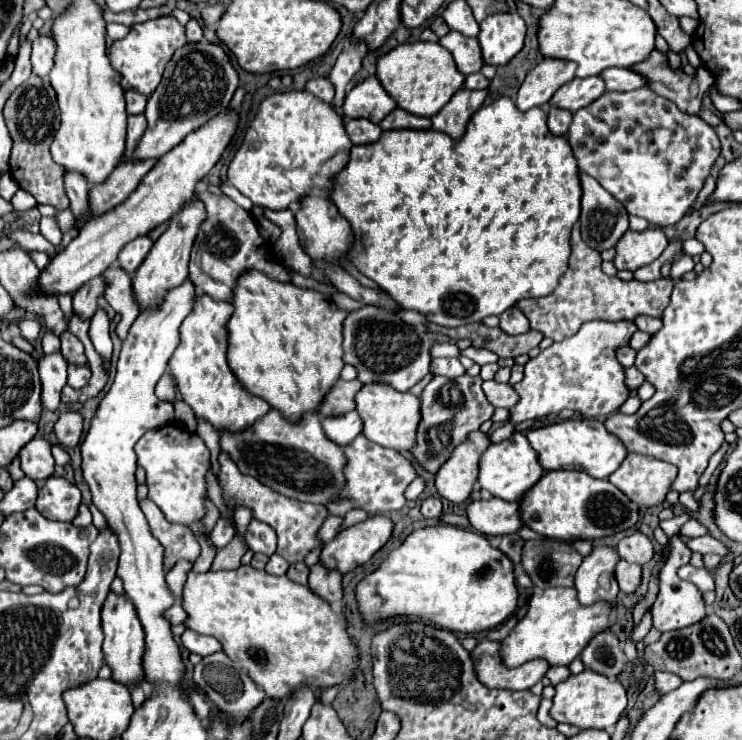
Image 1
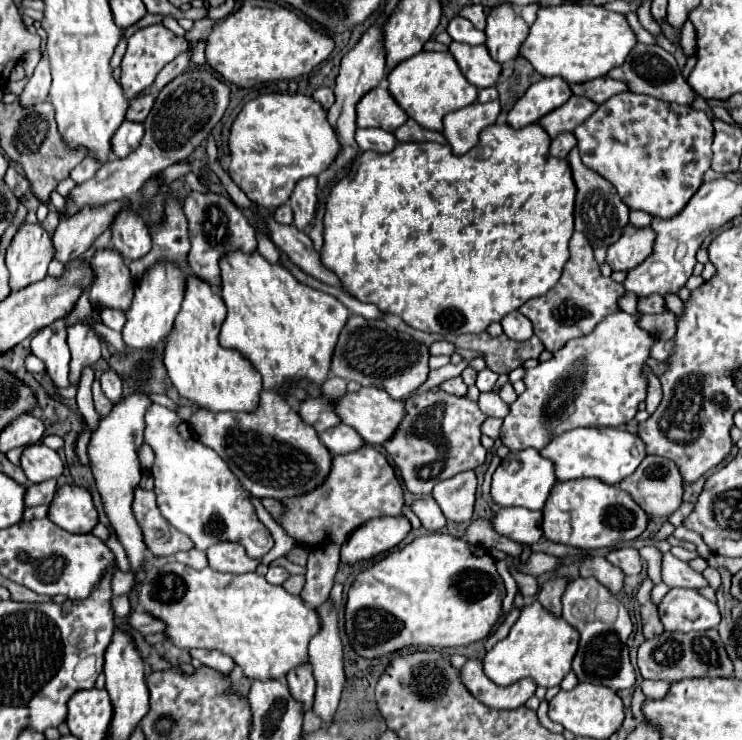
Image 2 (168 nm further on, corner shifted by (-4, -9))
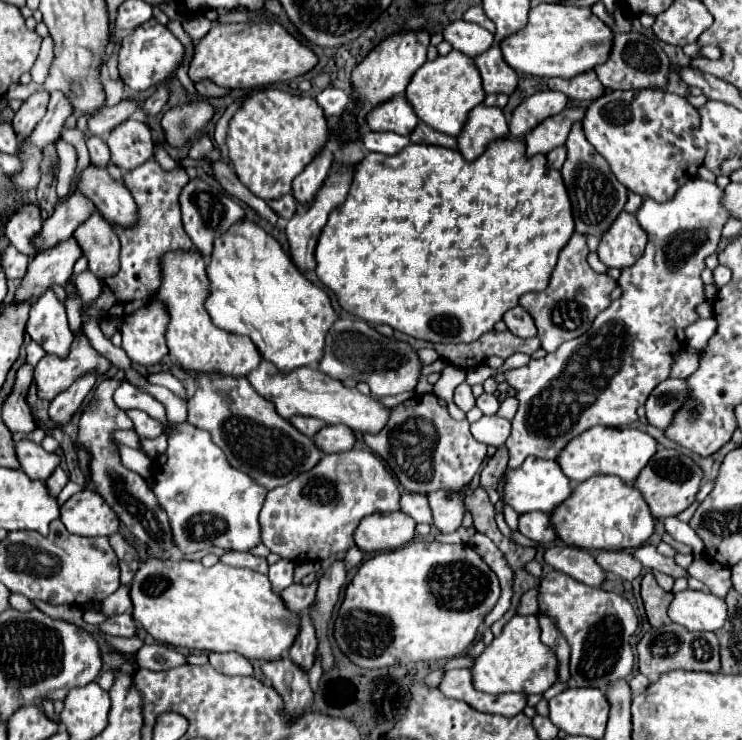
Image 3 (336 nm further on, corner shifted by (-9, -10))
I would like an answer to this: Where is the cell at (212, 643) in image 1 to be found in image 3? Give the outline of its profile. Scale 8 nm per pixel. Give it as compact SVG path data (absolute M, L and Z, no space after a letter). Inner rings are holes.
M209 653L209 663L223 675L253 675L249 659L237 653Z

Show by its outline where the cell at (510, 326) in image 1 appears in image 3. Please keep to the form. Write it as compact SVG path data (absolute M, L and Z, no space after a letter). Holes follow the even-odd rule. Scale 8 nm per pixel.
M513 307L509 309L505 315L503 315L503 321L507 325L507 329L517 335L517 337L533 337L537 333L535 329L535 323L533 323L533 317L521 307Z

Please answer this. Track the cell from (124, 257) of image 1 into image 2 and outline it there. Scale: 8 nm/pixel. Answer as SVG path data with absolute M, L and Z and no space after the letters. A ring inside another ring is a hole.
M126 206L116 216L112 230L112 246L124 258L126 264L144 258L152 250L152 238L144 220Z

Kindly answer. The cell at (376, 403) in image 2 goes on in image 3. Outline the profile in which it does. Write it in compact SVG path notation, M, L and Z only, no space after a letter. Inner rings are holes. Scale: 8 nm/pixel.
M263 359L259 367L247 375L247 379L261 397L275 405L275 411L283 419L289 419L293 415L305 415L321 419L327 425L343 423L359 433L377 433L389 417L389 409L377 403L373 395L363 395L357 389L345 387L341 381L317 371L315 367L297 367L297 371L283 373L273 363L267 363Z

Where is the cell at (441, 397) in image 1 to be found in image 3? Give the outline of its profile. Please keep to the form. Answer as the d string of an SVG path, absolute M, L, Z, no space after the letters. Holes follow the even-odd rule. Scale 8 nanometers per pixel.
M415 393L411 399L391 407L391 415L387 425L375 433L375 435L363 435L363 441L367 447L371 447L389 467L389 471L397 477L403 489L413 493L429 495L433 491L445 489L445 491L459 491L463 485L467 485L473 475L481 469L485 457L487 457L487 445L475 441L475 437L469 431L469 421L455 421L445 407L439 405L437 397L433 393L419 395Z

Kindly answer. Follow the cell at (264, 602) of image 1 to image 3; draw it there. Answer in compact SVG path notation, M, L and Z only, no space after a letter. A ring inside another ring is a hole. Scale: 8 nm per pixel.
M147 557L133 581L129 595L133 593L133 619L143 627L155 641L179 645L197 651L235 651L247 659L269 661L281 657L293 645L297 637L297 615L285 611L281 597L269 587L269 579L261 573L249 569L235 569L225 563L217 563L211 569L205 569L199 561L163 561L159 557Z

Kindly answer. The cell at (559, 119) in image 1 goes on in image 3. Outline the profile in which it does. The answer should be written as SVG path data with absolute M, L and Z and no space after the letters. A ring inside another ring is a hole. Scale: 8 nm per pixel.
M557 147L557 149L553 149L553 151L547 153L547 167L561 169L563 161L565 161L565 147Z

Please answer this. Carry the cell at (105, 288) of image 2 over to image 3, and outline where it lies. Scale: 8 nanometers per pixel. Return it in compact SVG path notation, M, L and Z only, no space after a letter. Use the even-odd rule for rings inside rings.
M93 211L89 219L85 219L73 233L77 239L83 255L89 261L89 269L99 277L105 279L117 273L117 259L119 259L119 239L113 231L111 223L99 213Z

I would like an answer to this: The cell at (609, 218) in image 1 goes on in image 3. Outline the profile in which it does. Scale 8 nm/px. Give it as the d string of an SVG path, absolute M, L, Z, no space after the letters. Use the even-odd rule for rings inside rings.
M575 121L571 125L565 147L567 147L567 161L561 169L561 177L563 177L563 183L567 187L569 199L571 199L575 231L577 233L591 233L591 235L599 237L611 227L613 219L617 219L617 215L625 207L627 189L625 189L625 185L621 185L617 181L617 177L613 175L605 157L599 155L597 149L585 139L581 121Z

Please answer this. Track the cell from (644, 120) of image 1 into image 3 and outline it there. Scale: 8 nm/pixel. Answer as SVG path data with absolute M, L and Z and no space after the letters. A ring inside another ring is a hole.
M661 89L607 91L585 111L587 141L609 161L611 171L629 191L655 201L671 199L681 183L693 179L705 159L699 115L683 97Z

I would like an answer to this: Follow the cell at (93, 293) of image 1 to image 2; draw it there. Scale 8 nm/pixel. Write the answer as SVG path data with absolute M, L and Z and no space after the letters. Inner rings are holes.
M74 324L68 328L68 346L72 352L70 382L78 384L82 368L100 360L100 338L86 324Z

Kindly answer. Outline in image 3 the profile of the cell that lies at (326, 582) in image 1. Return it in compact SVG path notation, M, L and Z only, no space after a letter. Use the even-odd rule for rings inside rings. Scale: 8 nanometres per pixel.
M293 583L287 589L283 589L279 593L279 597L283 599L283 603L287 605L289 611L299 613L299 611L303 611L303 609L307 609L311 605L311 601L315 599L315 591L317 591L317 583L311 583L309 587Z

